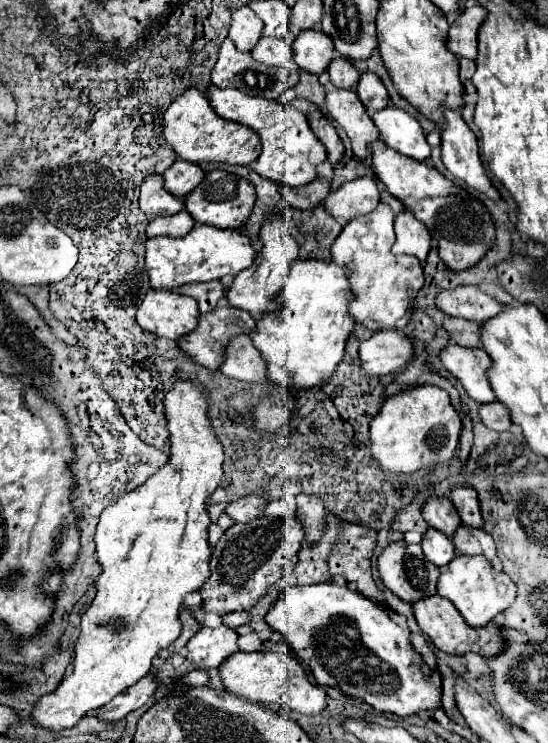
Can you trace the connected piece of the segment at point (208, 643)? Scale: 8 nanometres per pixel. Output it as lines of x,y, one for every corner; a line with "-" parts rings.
224,625
216,629
202,627
188,643
186,643
186,659
202,669
220,667
220,663
238,651
238,633

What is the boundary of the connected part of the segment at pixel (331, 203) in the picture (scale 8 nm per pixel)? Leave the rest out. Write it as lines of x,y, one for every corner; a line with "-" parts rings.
362,177
348,181
340,189
328,193
328,197
322,201
322,207
330,217
344,225
356,215
370,213
378,205
378,201
380,191
376,183
370,177

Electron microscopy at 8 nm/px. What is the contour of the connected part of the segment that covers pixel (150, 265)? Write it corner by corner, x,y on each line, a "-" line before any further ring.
194,225
194,229
180,239
154,237
146,241
146,271
152,289
174,291
186,283
202,283
220,279
224,275
238,275
250,267
256,257
250,239
236,229
216,229
212,225

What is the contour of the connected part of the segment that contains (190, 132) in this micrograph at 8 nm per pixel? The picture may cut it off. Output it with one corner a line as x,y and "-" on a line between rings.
188,89
184,95
176,97
168,111
164,113
164,139
176,151
176,155
190,163
226,163
226,165
244,165
248,167
260,155
258,135
244,125
220,119
210,107
204,93
198,89

